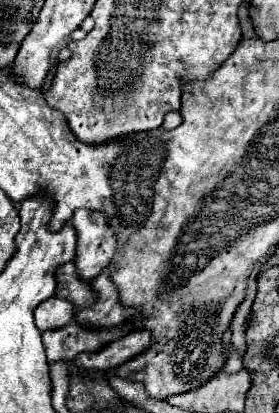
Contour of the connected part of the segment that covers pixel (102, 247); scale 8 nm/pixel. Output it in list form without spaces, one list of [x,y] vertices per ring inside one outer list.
[[[75,210],[73,218],[71,218],[71,224],[75,226],[75,232],[77,232],[77,258],[75,258],[75,264],[77,264],[77,270],[81,274],[83,280],[91,280],[93,276],[101,274],[101,270],[105,270],[117,250],[117,236],[113,234],[111,226],[109,226],[109,220],[97,212],[91,212],[91,210]]]

